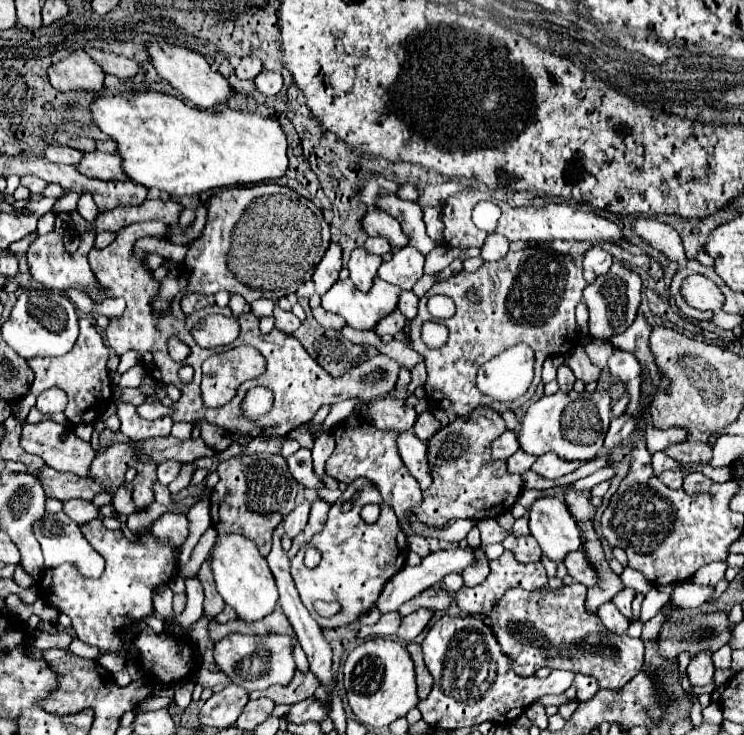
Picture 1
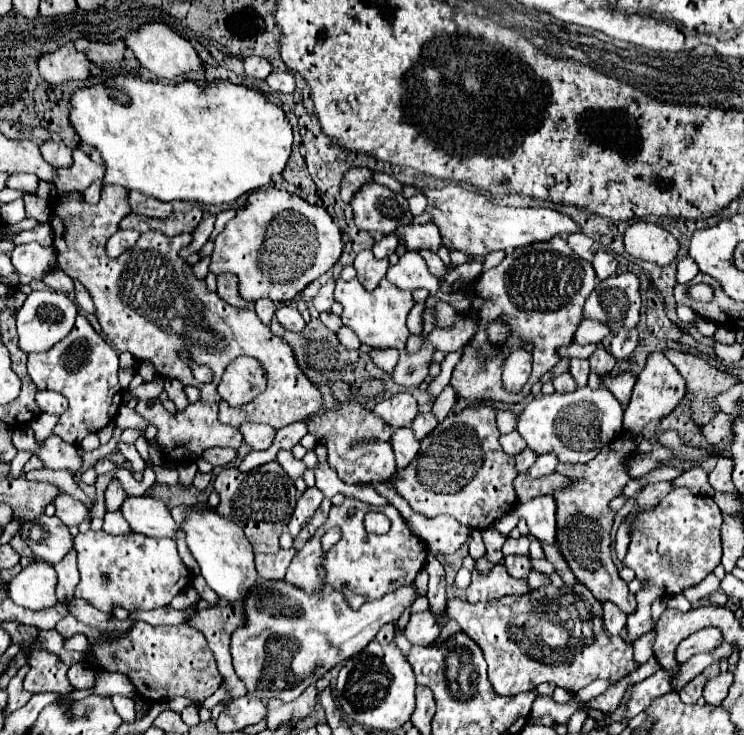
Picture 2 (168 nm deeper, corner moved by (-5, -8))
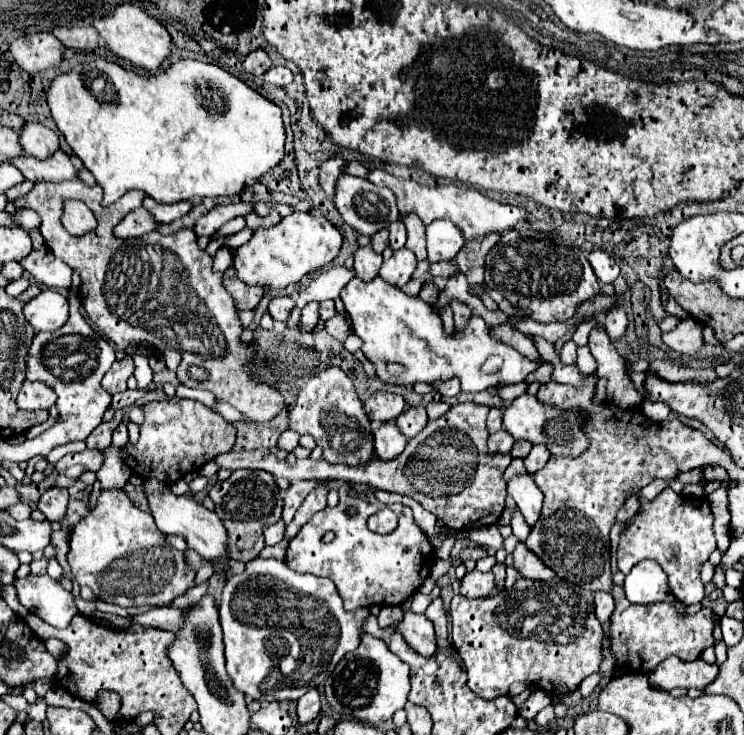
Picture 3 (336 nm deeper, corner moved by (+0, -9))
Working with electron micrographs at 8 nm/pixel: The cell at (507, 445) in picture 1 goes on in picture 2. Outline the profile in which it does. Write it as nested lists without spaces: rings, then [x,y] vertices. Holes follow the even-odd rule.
[[[512,430],[512,432],[508,432],[508,434],[502,434],[502,436],[500,436],[500,446],[502,446],[502,450],[504,450],[506,454],[510,454],[510,456],[516,456],[516,452],[522,452],[522,450],[526,448],[522,436],[520,436],[516,430]]]

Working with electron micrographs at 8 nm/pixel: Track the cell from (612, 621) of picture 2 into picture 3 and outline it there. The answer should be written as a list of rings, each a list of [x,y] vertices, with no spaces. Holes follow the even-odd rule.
[[[595,593],[595,613],[603,625],[609,625],[613,613],[613,597],[611,593]]]

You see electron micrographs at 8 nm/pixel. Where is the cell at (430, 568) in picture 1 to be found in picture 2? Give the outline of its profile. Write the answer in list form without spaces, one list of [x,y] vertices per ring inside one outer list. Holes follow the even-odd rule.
[[[258,580],[258,584],[248,590],[248,596],[242,602],[242,608],[282,608],[282,624],[274,624],[274,620],[264,620],[264,618],[254,618],[248,620],[244,626],[236,628],[232,632],[232,664],[238,674],[238,678],[244,682],[248,694],[270,700],[270,698],[280,698],[284,702],[294,700],[300,696],[308,686],[314,686],[328,670],[332,670],[336,664],[348,660],[350,656],[362,652],[368,642],[374,640],[376,632],[392,622],[398,620],[400,614],[412,606],[416,598],[414,586],[400,588],[398,592],[388,592],[384,598],[366,602],[360,610],[354,610],[348,606],[344,594],[340,590],[334,590],[330,584],[324,584],[320,590],[308,594],[306,590],[288,584],[286,580]]]

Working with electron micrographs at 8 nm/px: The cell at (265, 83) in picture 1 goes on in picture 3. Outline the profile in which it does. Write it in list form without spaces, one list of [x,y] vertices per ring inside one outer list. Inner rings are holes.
[[[271,67],[263,79],[271,85],[277,85],[277,87],[287,87],[291,81],[293,81],[293,73],[289,67]]]

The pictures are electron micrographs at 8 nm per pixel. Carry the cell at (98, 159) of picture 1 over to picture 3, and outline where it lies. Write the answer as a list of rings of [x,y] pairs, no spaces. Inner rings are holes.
[[[61,149],[41,161],[35,157],[19,157],[13,161],[13,165],[25,175],[25,179],[39,183],[39,181],[49,181],[49,183],[59,183],[59,181],[69,181],[69,179],[79,179],[79,171],[73,167],[71,159],[67,153],[63,153]]]

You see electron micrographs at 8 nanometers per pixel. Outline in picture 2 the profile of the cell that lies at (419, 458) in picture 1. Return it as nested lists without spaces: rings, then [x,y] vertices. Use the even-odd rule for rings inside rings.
[[[410,428],[394,430],[390,444],[396,456],[396,466],[400,468],[404,468],[404,464],[408,464],[408,460],[412,460],[412,456],[416,456],[416,452],[420,450],[420,442],[412,436]]]

